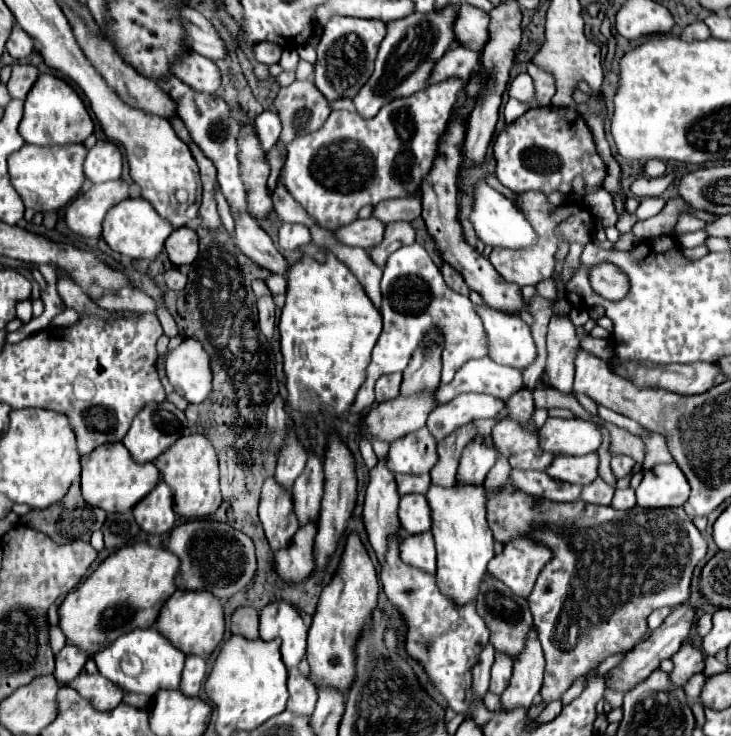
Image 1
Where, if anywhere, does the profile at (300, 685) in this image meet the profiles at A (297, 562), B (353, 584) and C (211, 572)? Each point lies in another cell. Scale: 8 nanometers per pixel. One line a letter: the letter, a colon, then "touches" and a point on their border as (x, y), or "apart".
A: apart
B: touches (312, 681)
C: apart

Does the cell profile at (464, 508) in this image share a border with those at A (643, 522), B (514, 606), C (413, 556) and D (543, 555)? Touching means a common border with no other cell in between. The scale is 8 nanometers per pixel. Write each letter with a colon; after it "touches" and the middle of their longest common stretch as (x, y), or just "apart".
A: touches (486, 518)
B: touches (479, 587)
C: touches (435, 550)
D: touches (488, 562)

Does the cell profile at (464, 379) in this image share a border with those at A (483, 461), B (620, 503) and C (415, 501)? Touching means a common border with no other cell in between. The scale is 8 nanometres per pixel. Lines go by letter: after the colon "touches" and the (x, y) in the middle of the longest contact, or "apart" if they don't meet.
A: apart
B: apart
C: apart

